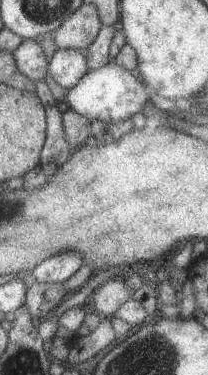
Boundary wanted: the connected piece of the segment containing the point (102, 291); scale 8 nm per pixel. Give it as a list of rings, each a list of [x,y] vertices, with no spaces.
[[[108,279],[93,290],[91,310],[106,318],[112,317],[113,313],[126,300],[130,300],[134,290],[124,284],[124,281]]]

